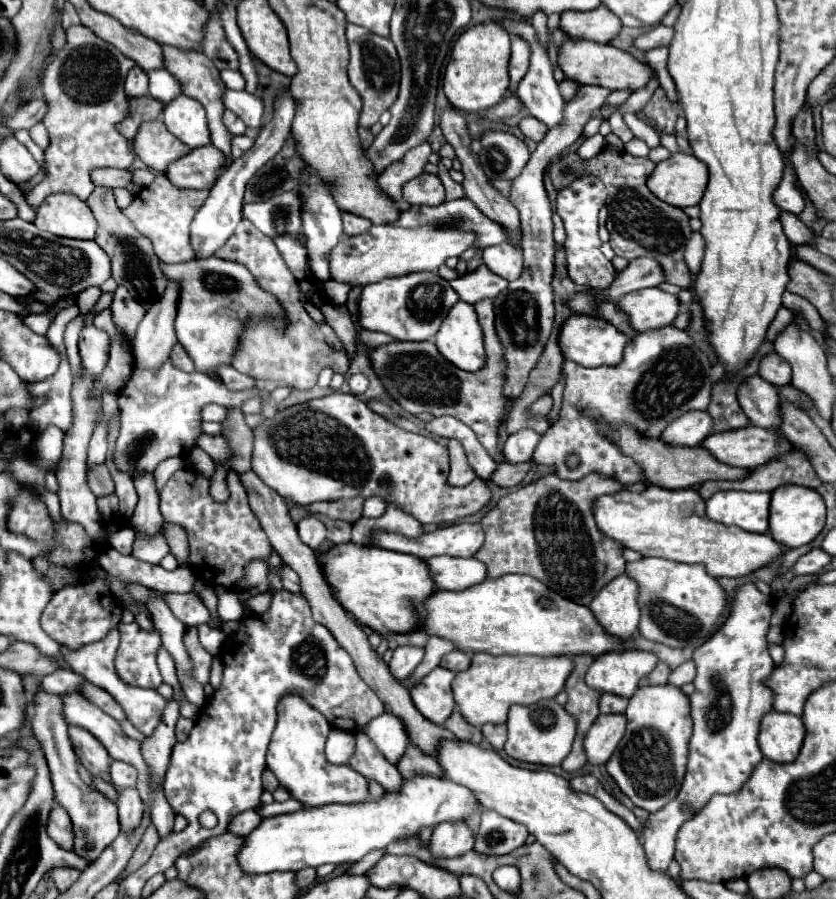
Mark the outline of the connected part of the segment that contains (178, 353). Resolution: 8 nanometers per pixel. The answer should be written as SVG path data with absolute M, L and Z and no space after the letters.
M174 344L172 354L170 354L170 360L172 360L172 364L174 364L178 370L194 372L194 362L192 362L192 358L188 358L186 350L184 350L180 344Z

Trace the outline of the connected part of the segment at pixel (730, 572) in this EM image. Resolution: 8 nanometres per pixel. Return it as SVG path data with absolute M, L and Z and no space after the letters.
M648 486L644 492L616 492L596 498L592 512L600 532L642 556L670 558L684 564L702 564L714 578L746 576L782 554L780 544L766 534L724 526L706 516L706 502L696 490L666 490Z

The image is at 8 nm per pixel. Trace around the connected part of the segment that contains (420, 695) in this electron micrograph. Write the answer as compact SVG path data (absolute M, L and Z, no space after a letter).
M438 666L428 676L424 676L418 686L410 690L414 706L420 710L424 718L428 718L434 724L444 724L456 708L452 696L454 676L456 674L452 670Z

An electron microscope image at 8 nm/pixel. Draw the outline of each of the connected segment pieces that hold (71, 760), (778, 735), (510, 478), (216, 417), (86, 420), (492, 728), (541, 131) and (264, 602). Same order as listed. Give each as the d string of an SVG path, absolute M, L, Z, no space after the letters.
M42 688L34 696L34 716L32 716L32 726L34 732L42 744L42 750L48 760L52 784L54 784L54 794L56 802L70 814L72 826L74 826L74 852L82 856L84 860L92 862L100 856L100 852L114 842L114 838L120 834L120 822L118 822L118 806L112 802L106 794L90 788L84 784L76 772L76 754L68 736L68 726L64 726L64 718L60 718L60 708L58 708L60 698L54 694L44 694Z
M768 712L762 718L758 746L764 758L772 762L792 762L804 742L804 724L800 716Z
M504 462L504 464L498 464L498 468L490 476L490 480L496 486L512 488L512 486L516 486L516 484L522 482L522 478L526 476L526 472L530 470L530 464L532 462L524 462L524 464L508 464L508 462Z
M210 404L210 406L204 406L202 412L200 412L202 420L210 420L210 422L222 422L226 418L226 408L220 406L220 404Z
M88 286L88 288L84 288L78 294L80 314L74 320L70 320L70 324L66 326L66 332L64 332L64 344L66 344L68 360L70 360L72 374L74 374L72 400L74 400L74 416L76 418L74 418L72 430L66 432L66 436L64 436L64 454L62 454L62 460L58 462L58 472L56 472L56 478L58 478L58 484L60 484L58 498L60 498L60 506L62 506L62 516L68 522L80 524L94 542L100 538L100 532L102 532L104 522L102 522L102 518L98 514L98 508L96 508L96 496L86 486L86 450L88 450L88 442L90 442L90 436L92 436L92 430L94 430L94 418L96 418L96 406L98 404L88 396L88 392L92 388L92 382L90 382L90 376L84 372L82 362L80 362L80 354L78 354L78 334L84 328L84 318L94 310L100 294L102 294L102 290L98 286Z
M484 724L482 726L484 738L492 744L492 748L500 750L506 742L506 724Z
M534 116L522 118L520 124L518 124L518 128L522 130L522 134L524 134L526 138L532 138L534 142L538 142L540 138L544 138L544 134L546 134L546 130L548 130L548 128L544 126L544 122L536 120Z
M264 592L264 594L256 594L256 596L248 598L244 606L246 606L248 610L260 614L260 612L264 612L264 610L270 608L270 600L272 600L272 592Z

